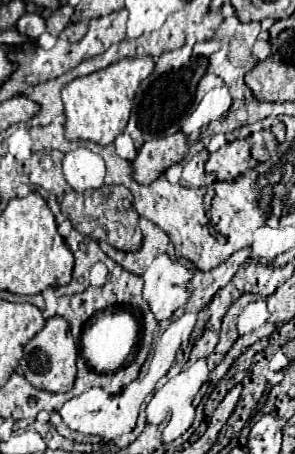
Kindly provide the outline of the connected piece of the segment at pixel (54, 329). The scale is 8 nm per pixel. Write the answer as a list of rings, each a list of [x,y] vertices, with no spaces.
[[[56,315],[46,321],[44,329],[32,341],[28,341],[28,345],[24,347],[24,357],[20,361],[20,369],[26,381],[36,389],[50,393],[66,393],[76,381],[76,357],[78,351],[70,335],[70,327],[64,317]]]

